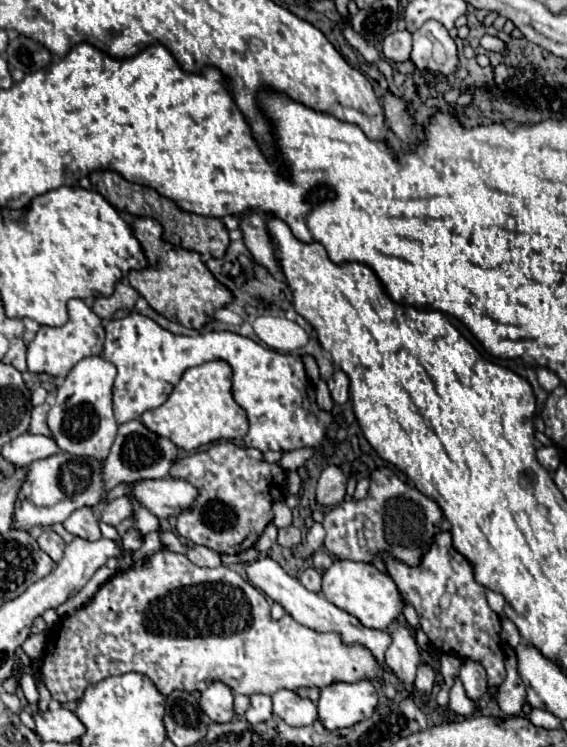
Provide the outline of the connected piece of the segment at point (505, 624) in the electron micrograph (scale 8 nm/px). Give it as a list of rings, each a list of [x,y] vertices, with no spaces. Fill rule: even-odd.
[[[500,615],[500,623],[502,623],[502,631],[500,633],[502,633],[504,641],[508,641],[508,645],[516,647],[520,643],[520,633],[518,633],[516,625],[506,615]]]

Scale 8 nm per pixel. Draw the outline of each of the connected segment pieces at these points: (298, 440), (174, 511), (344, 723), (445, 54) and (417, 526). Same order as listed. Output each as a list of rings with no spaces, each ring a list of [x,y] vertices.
[[[128,313],[122,319],[106,323],[106,343],[102,355],[118,369],[112,397],[114,417],[118,423],[140,419],[144,411],[160,407],[170,397],[186,369],[222,359],[234,369],[234,399],[248,413],[250,431],[244,437],[246,447],[254,447],[258,451],[294,451],[308,447],[324,459],[330,459],[336,451],[336,443],[328,437],[332,415],[318,407],[316,417],[316,391],[310,389],[302,359],[298,355],[278,353],[232,331],[174,335],[162,329],[156,321],[138,313]]]
[[[164,477],[156,481],[138,481],[134,497],[156,517],[178,517],[192,501],[196,501],[196,487],[184,479]]]
[[[370,681],[332,683],[320,691],[318,719],[328,731],[352,727],[372,717],[376,703],[376,687]]]
[[[426,21],[414,31],[412,63],[418,69],[432,69],[436,73],[454,73],[458,67],[456,43],[438,21]]]
[[[380,467],[370,475],[370,491],[362,501],[344,501],[324,515],[326,539],[324,547],[338,559],[370,563],[376,553],[388,551],[406,565],[418,565],[424,551],[428,551],[432,537],[438,533],[442,519],[440,507],[422,495],[416,487],[400,479],[390,467]]]

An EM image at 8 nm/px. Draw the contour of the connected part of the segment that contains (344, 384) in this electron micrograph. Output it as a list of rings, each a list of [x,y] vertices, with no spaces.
[[[336,371],[330,379],[328,379],[328,389],[330,389],[330,393],[332,393],[332,399],[334,399],[334,403],[338,403],[338,405],[342,405],[342,403],[346,403],[348,401],[348,397],[350,397],[350,379],[348,379],[348,375],[344,373],[344,371]]]

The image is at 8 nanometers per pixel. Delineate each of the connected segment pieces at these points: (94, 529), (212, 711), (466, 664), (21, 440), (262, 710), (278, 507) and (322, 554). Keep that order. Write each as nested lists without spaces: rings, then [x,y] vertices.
[[[82,507],[76,509],[64,523],[64,529],[70,531],[76,537],[84,537],[88,541],[98,541],[102,537],[100,533],[100,525],[98,525],[98,517],[92,513],[90,507]]]
[[[216,681],[206,691],[202,691],[200,707],[204,709],[204,713],[214,723],[228,723],[234,717],[234,713],[232,713],[232,691],[224,683]]]
[[[464,659],[458,675],[460,675],[462,683],[464,683],[466,695],[472,701],[478,701],[486,693],[486,687],[488,687],[488,683],[486,683],[486,671],[484,671],[484,667],[478,661]]]
[[[24,433],[2,447],[2,455],[16,467],[28,467],[30,463],[56,455],[58,451],[60,447],[52,441],[52,437],[34,433]]]
[[[252,695],[246,719],[250,723],[262,723],[272,717],[272,699],[268,695]]]
[[[276,501],[276,505],[272,505],[272,523],[276,527],[288,527],[292,523],[292,511],[288,509],[286,501]]]
[[[318,551],[318,553],[314,553],[314,555],[312,555],[312,561],[314,561],[314,567],[316,567],[318,571],[326,571],[326,569],[334,563],[334,559],[332,559],[326,551]]]

